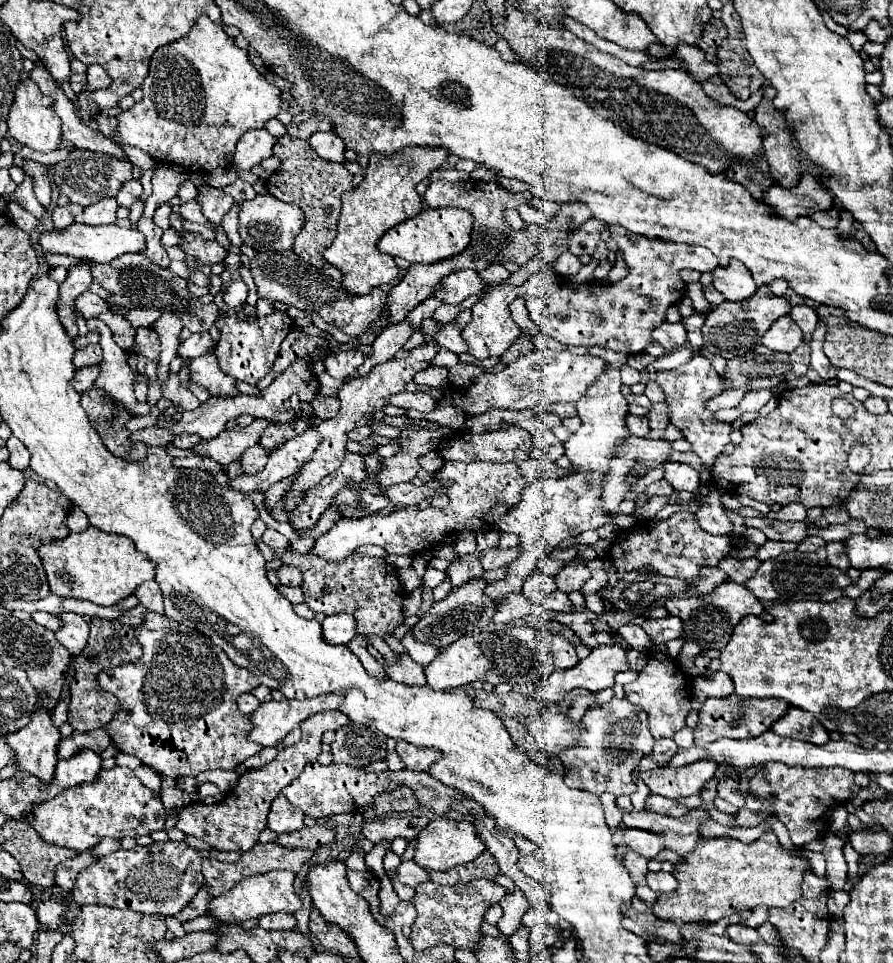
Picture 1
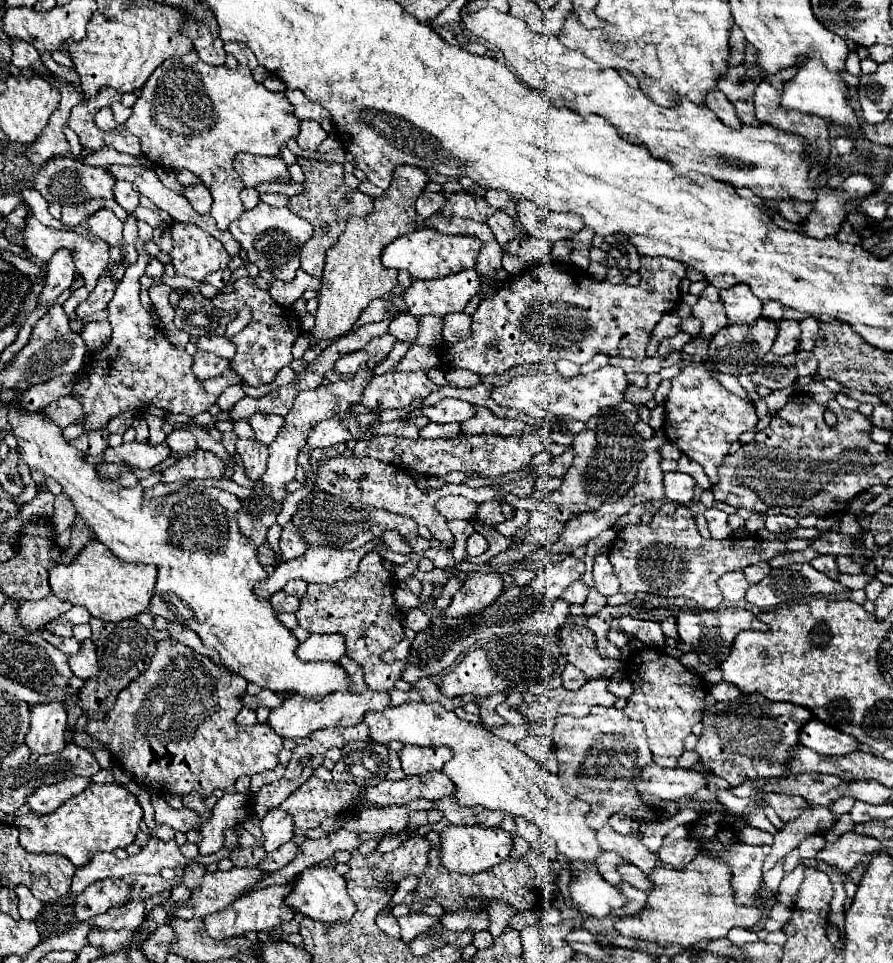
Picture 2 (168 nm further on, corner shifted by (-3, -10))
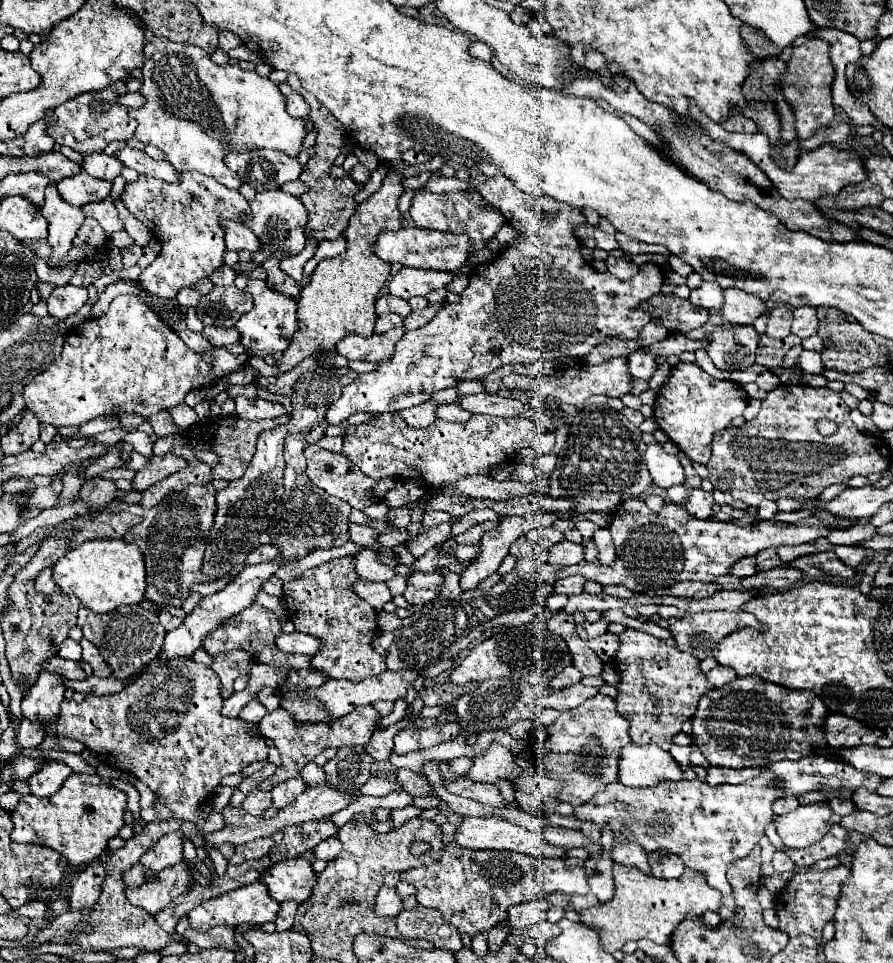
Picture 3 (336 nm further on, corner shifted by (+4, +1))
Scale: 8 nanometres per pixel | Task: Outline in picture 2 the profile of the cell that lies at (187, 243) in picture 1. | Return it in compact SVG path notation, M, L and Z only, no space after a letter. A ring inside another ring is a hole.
M190 223L172 225L172 265L178 275L204 281L206 275L228 267L228 253L218 239Z

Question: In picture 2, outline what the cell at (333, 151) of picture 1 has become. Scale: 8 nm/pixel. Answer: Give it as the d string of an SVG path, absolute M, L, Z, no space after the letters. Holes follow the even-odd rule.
M302 121L298 133L298 145L302 151L318 151L320 143L326 139L326 131L316 121Z

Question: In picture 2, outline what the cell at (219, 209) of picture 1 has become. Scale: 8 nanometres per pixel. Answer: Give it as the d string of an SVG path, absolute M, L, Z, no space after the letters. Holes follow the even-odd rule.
M204 185L186 187L184 197L186 197L186 199L188 199L188 203L190 203L198 213L202 213L202 215L208 215L208 213L210 213L210 209L212 209L212 203L214 203L214 199L212 199L210 191L208 191Z

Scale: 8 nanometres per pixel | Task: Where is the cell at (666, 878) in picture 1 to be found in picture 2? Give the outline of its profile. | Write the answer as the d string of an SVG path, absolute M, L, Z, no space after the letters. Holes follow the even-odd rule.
M624 863L624 865L620 867L620 871L622 871L620 875L624 877L626 883L630 883L632 887L636 887L636 889L640 889L640 891L644 891L644 893L650 893L650 889L654 887L652 881L648 881L648 875L642 873L638 867L634 867L634 865L630 865L630 863L628 863L628 865Z

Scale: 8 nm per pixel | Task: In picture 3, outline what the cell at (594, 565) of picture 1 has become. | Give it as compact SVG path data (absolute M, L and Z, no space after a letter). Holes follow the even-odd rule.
M599 528L593 536L595 544L597 544L597 550L599 550L599 560L603 564L611 564L615 560L615 546L613 546L613 540L611 540L611 534L607 528Z

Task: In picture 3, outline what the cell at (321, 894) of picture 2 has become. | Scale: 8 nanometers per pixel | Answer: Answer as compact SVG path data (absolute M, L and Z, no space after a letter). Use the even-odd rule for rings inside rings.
M305 858L283 860L267 868L261 882L267 886L269 896L279 904L285 900L303 902L311 896L311 888L315 886L315 872Z

